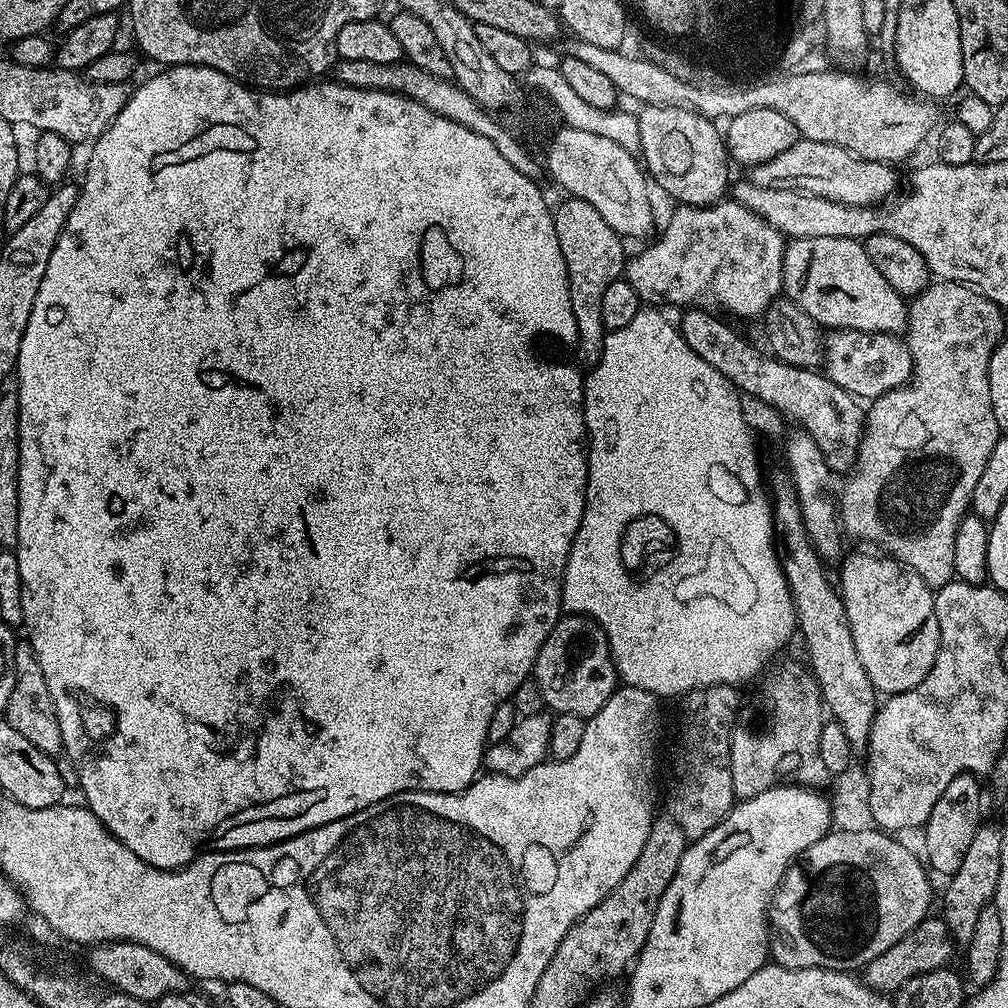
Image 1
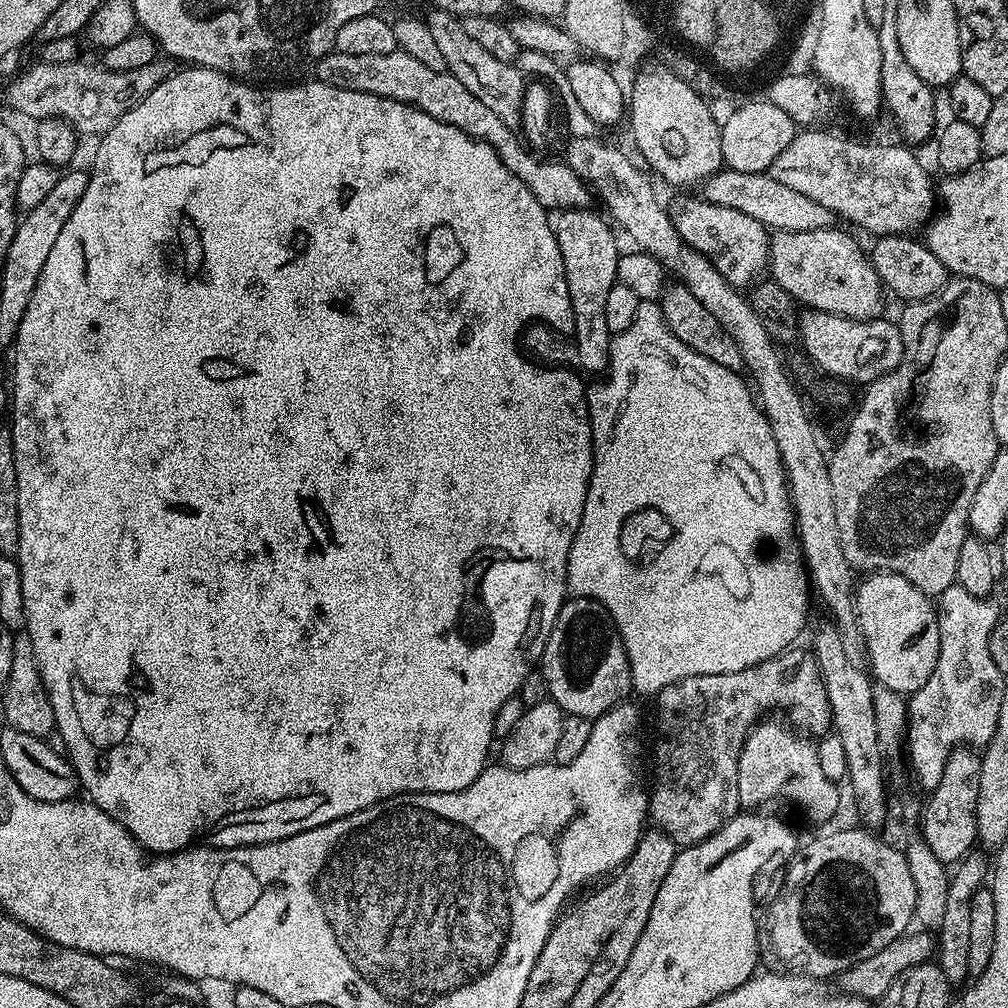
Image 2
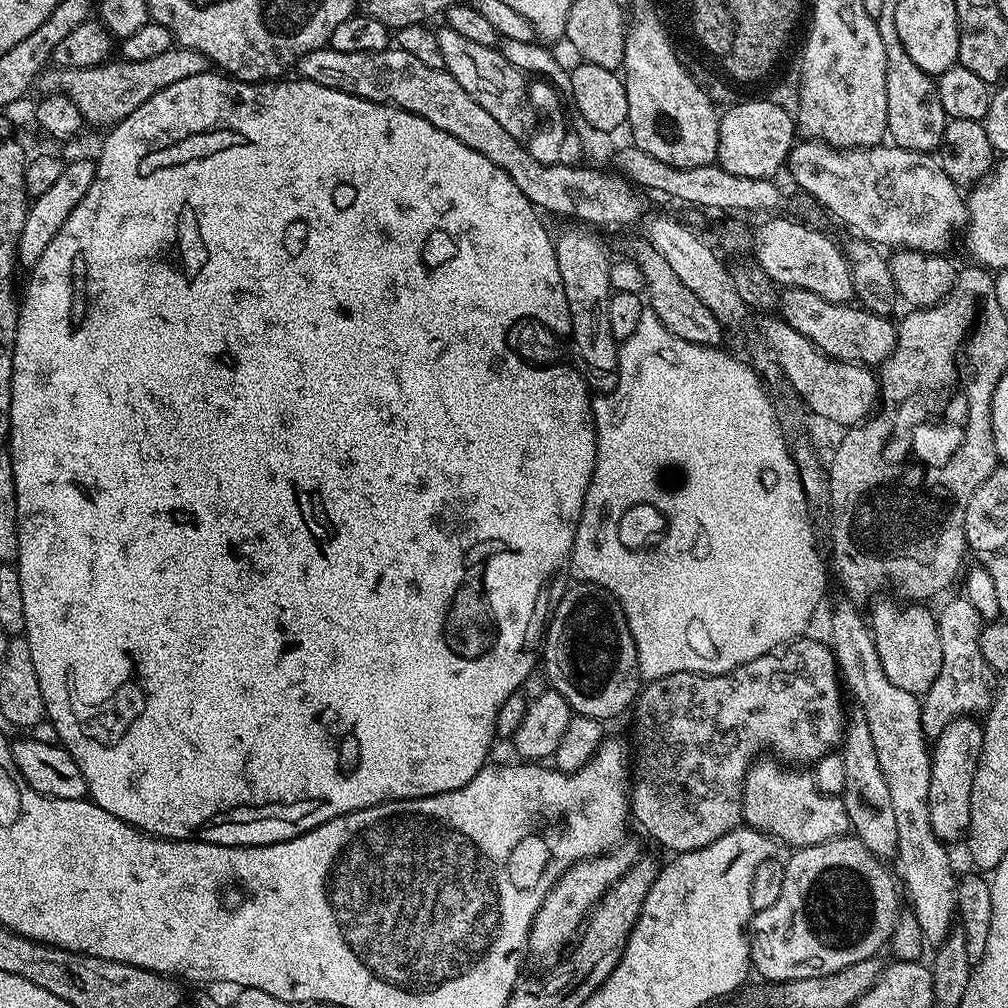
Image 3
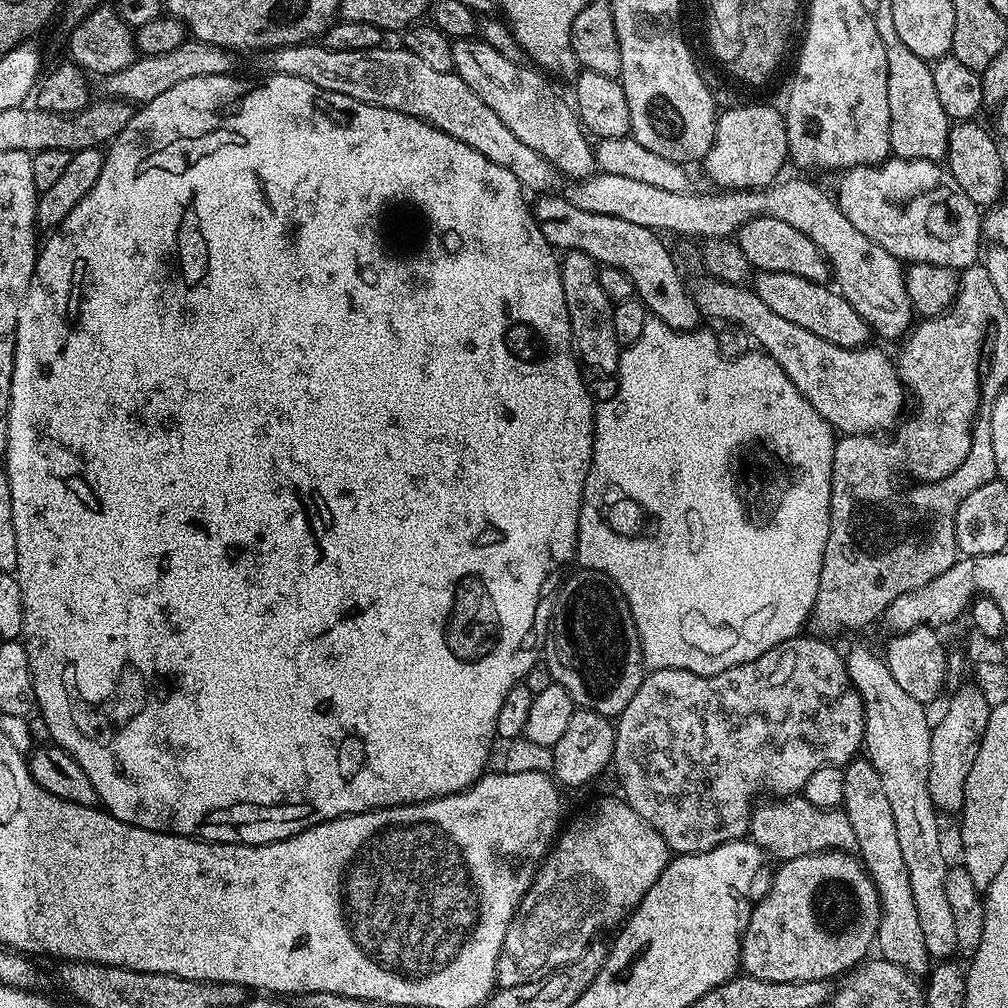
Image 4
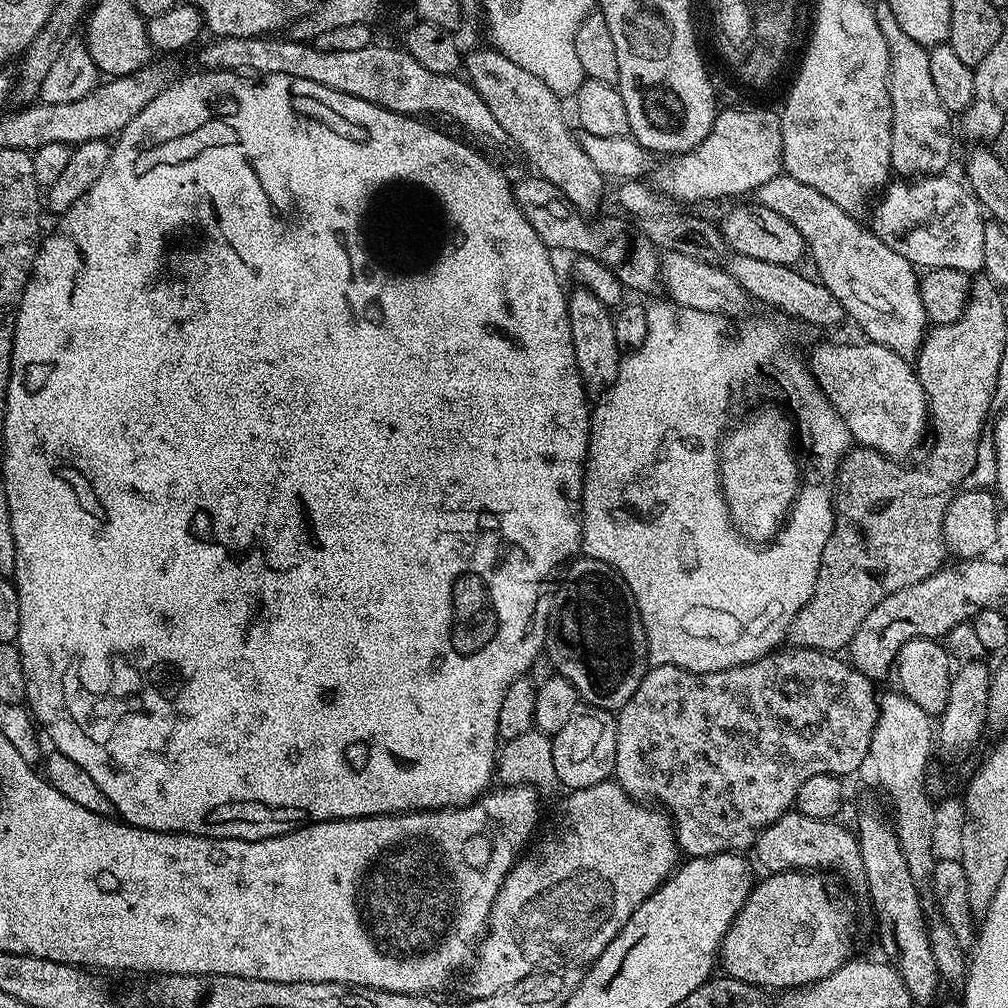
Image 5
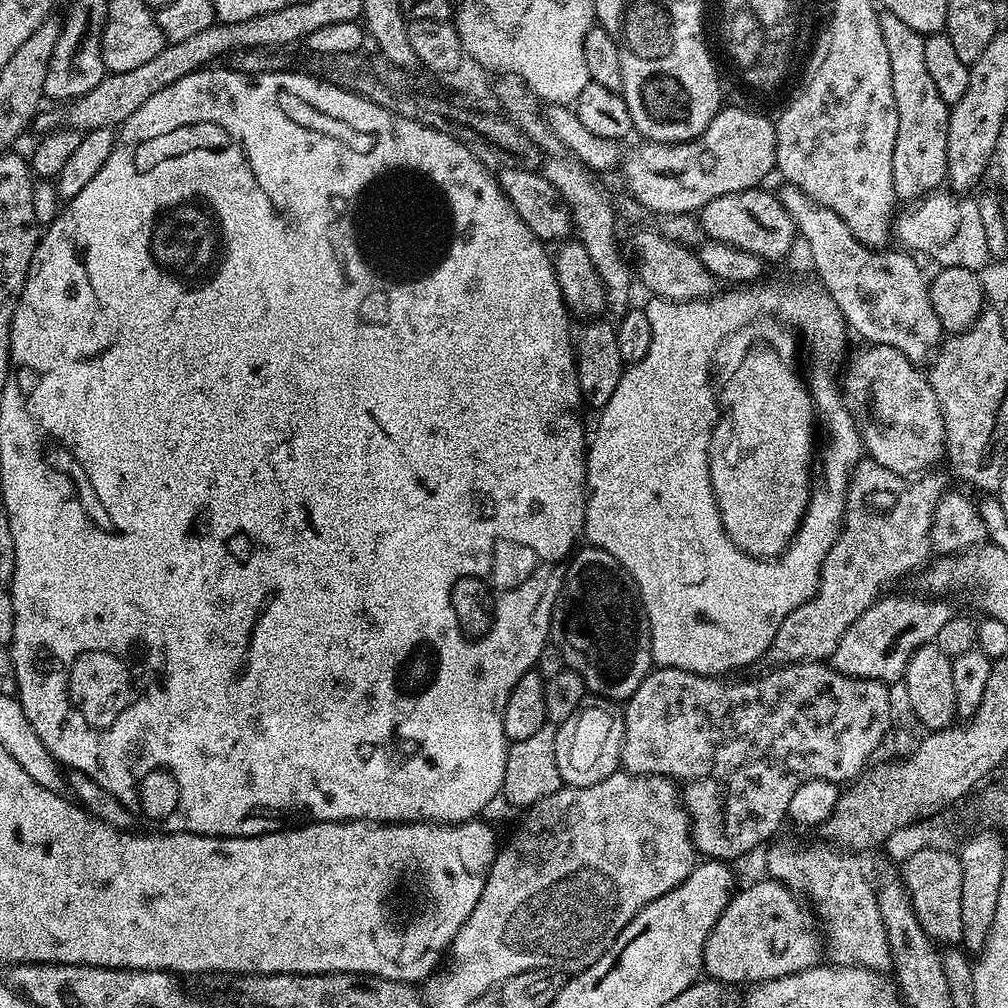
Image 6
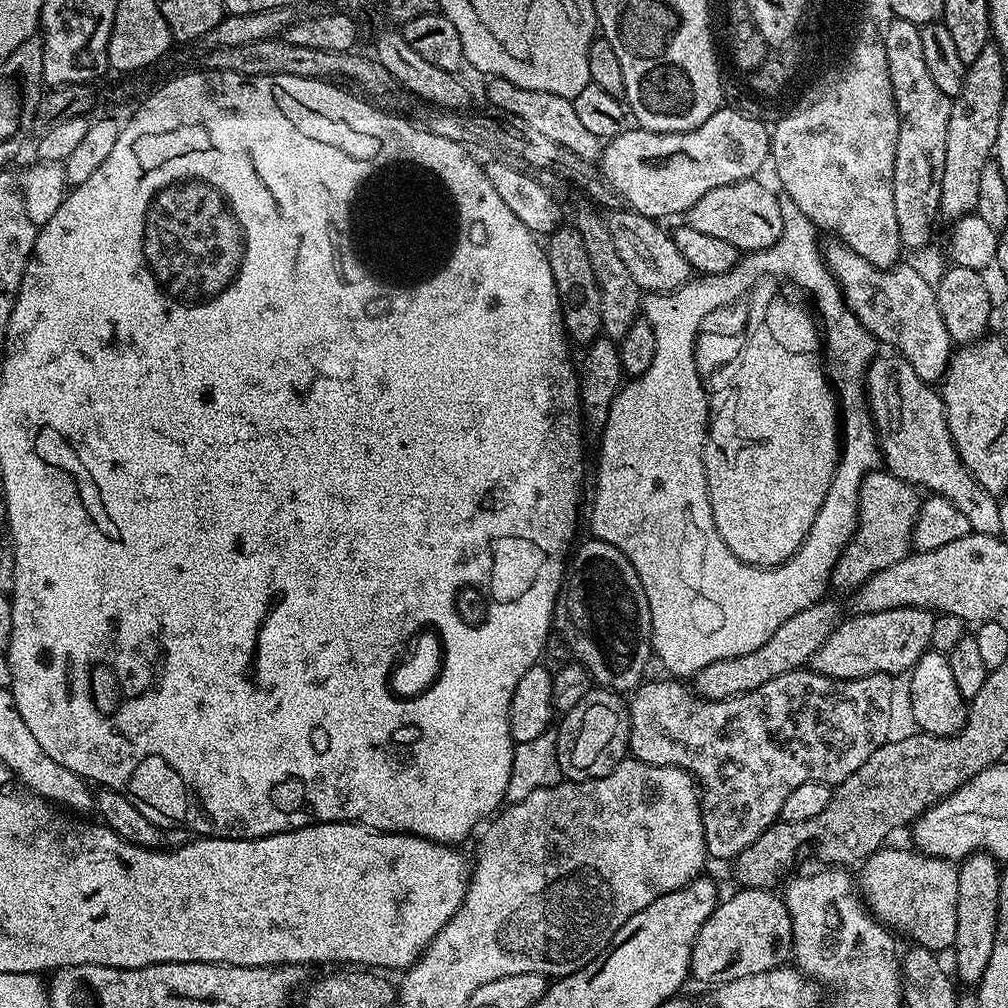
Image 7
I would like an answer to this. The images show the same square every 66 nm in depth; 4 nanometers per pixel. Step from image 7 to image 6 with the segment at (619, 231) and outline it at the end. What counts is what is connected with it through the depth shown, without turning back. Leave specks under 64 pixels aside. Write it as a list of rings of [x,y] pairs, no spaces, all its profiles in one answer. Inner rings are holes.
[[[640,230],[632,240],[632,248],[636,251],[634,268],[638,280],[652,291],[653,297],[661,300],[703,300],[715,293],[718,281],[715,276],[702,266],[699,255],[691,247],[670,242],[670,238],[662,238],[662,234],[651,230]]]

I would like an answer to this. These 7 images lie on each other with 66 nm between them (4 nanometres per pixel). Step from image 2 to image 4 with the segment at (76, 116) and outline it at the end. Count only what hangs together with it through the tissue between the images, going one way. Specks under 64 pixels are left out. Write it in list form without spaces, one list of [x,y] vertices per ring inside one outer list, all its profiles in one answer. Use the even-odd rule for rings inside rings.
[[[185,38],[178,50],[166,50],[166,54],[140,56],[126,70],[118,70],[103,81],[109,97],[127,100],[129,105],[143,106],[149,104],[158,94],[170,90],[170,86],[178,86],[186,78],[206,78],[207,76],[226,76],[237,71],[237,53],[230,48],[214,46],[210,42],[202,42],[195,38]]]

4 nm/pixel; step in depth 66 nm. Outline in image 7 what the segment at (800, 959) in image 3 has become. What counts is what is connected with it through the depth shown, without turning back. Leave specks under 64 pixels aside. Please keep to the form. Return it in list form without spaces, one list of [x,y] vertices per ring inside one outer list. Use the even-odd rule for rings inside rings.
[[[741,887],[739,891],[729,900],[721,899],[717,903],[692,948],[691,975],[709,986],[734,982],[734,978],[746,978],[746,974],[762,974],[771,968],[787,965],[792,955],[792,918],[783,899],[766,888]]]

